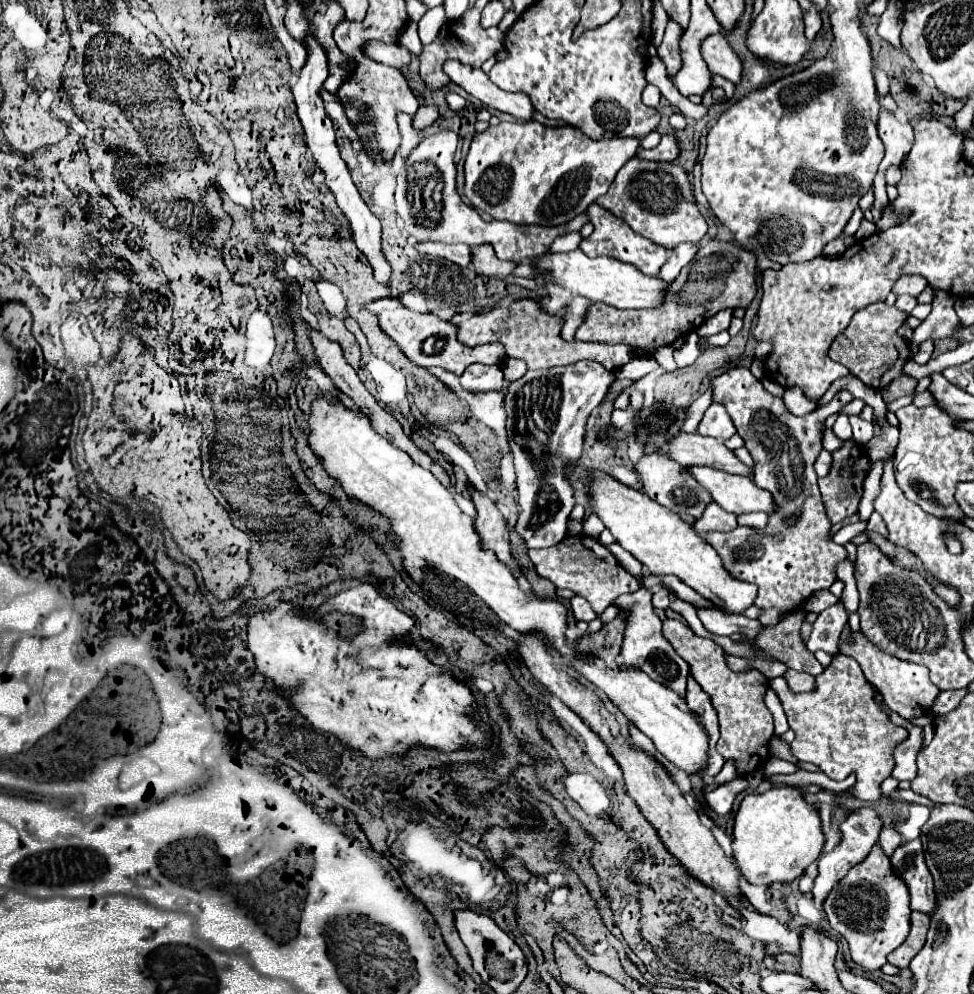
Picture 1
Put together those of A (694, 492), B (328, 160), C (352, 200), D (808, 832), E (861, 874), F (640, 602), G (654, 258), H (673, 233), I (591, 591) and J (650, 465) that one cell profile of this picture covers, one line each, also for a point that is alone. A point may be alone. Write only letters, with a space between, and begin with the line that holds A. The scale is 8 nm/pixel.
A J
B C
D
E
F
G
H
I

